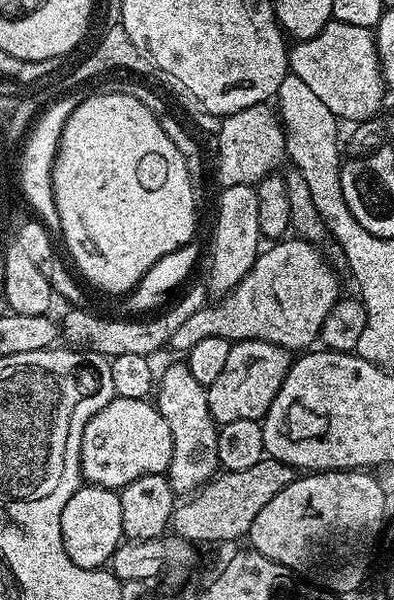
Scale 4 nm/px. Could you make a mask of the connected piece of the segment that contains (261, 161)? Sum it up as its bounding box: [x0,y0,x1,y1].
[216,103,285,185]

